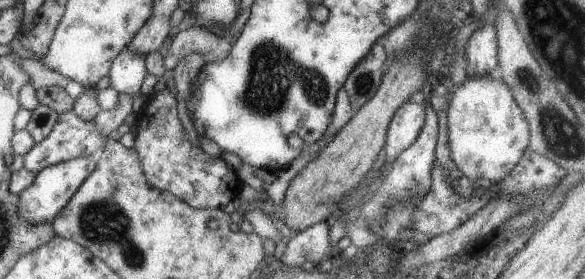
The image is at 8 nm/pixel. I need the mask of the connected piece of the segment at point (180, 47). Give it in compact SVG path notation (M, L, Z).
M199 24L186 28L172 39L164 56L164 68L174 71L176 64L188 54L200 54L206 60L205 66L212 62L222 62L230 49L223 39Z

